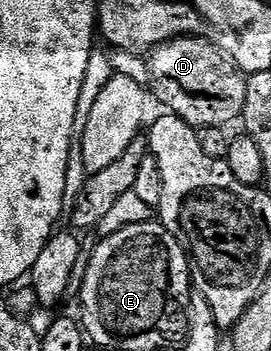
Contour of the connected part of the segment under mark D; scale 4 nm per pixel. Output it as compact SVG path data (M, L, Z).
M200 36L177 37L154 49L149 58L150 77L156 96L167 106L172 113L180 115L189 125L201 129L203 127L229 126L233 120L242 117L246 104L246 86L248 79L240 68L219 50L214 44Z

